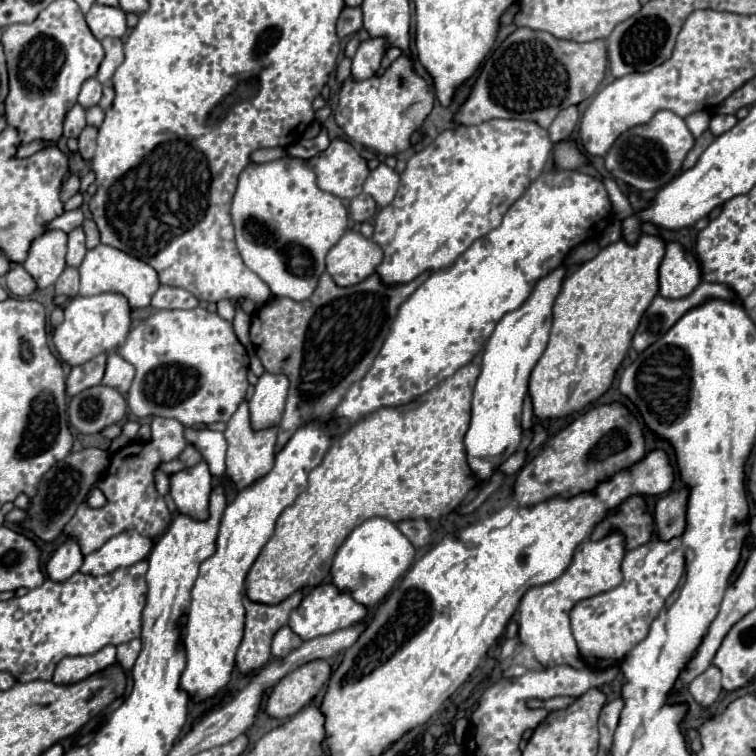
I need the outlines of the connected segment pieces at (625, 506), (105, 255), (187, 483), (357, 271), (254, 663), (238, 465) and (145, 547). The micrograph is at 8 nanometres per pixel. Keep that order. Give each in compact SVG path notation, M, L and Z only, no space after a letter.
M630 497L624 501L616 511L612 511L602 523L596 525L590 539L600 541L610 533L620 533L626 539L626 551L636 549L650 541L654 531L652 515L644 513L644 499L642 497Z
M100 243L96 249L90 249L80 265L80 295L84 297L112 291L112 293L124 295L130 303L130 309L144 309L150 305L150 299L158 291L158 287L160 287L160 281L154 267L110 245Z
M200 461L192 467L186 467L186 469L170 475L170 495L172 495L178 511L190 513L190 517L198 517L198 519L206 517L206 505L208 505L210 489L212 489L212 475L210 475L206 461Z
M346 231L326 255L326 271L340 287L356 285L370 277L382 261L382 249L358 231Z
M302 591L294 593L280 605L260 605L244 597L246 629L242 645L236 653L236 667L242 675L262 669L270 661L270 643L274 633L288 623L290 613L300 605Z
M242 401L238 411L230 417L226 423L226 441L228 441L228 453L226 453L226 475L236 483L238 489L244 489L258 477L266 475L274 465L274 445L276 445L276 433L278 425L266 427L266 429L254 429L250 423L250 409L248 401Z
M122 531L108 539L100 549L86 555L80 571L88 575L106 575L118 567L134 565L150 555L152 545L152 539L138 531Z

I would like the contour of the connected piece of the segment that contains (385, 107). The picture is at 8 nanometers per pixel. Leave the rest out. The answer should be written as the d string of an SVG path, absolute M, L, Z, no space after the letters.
M402 55L382 75L374 75L366 81L354 81L348 77L340 87L340 101L334 117L354 143L376 149L384 155L398 155L410 147L410 135L424 125L432 107L434 93L414 71L412 59Z

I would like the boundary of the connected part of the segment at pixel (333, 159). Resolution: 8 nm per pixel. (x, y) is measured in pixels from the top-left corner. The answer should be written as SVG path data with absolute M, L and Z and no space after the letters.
M334 139L330 147L308 161L316 171L318 187L340 199L352 199L362 193L362 185L370 173L366 159L346 141Z

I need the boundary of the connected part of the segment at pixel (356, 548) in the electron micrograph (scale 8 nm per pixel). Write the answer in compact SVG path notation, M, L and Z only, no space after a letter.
M384 517L366 519L346 537L346 541L336 551L330 569L332 585L342 593L350 593L352 599L364 607L380 605L390 589L406 575L414 555L416 551L412 543L400 533L396 523Z

